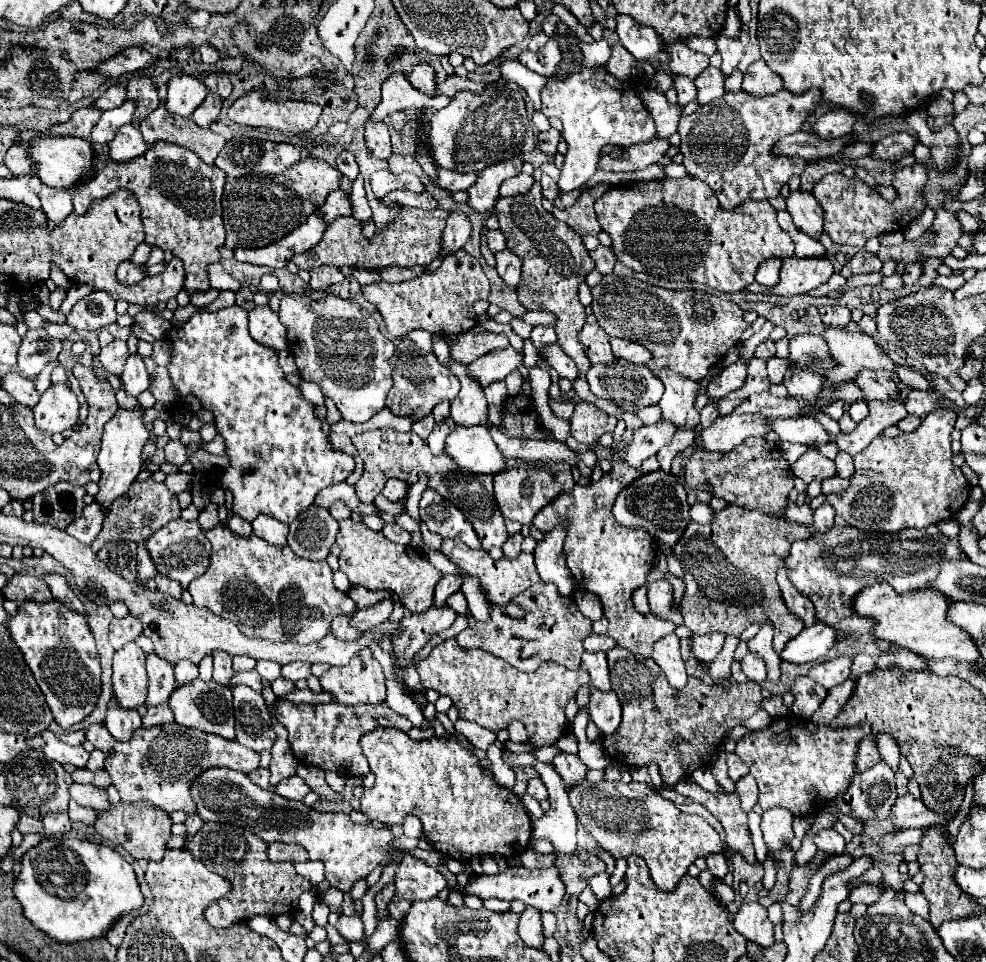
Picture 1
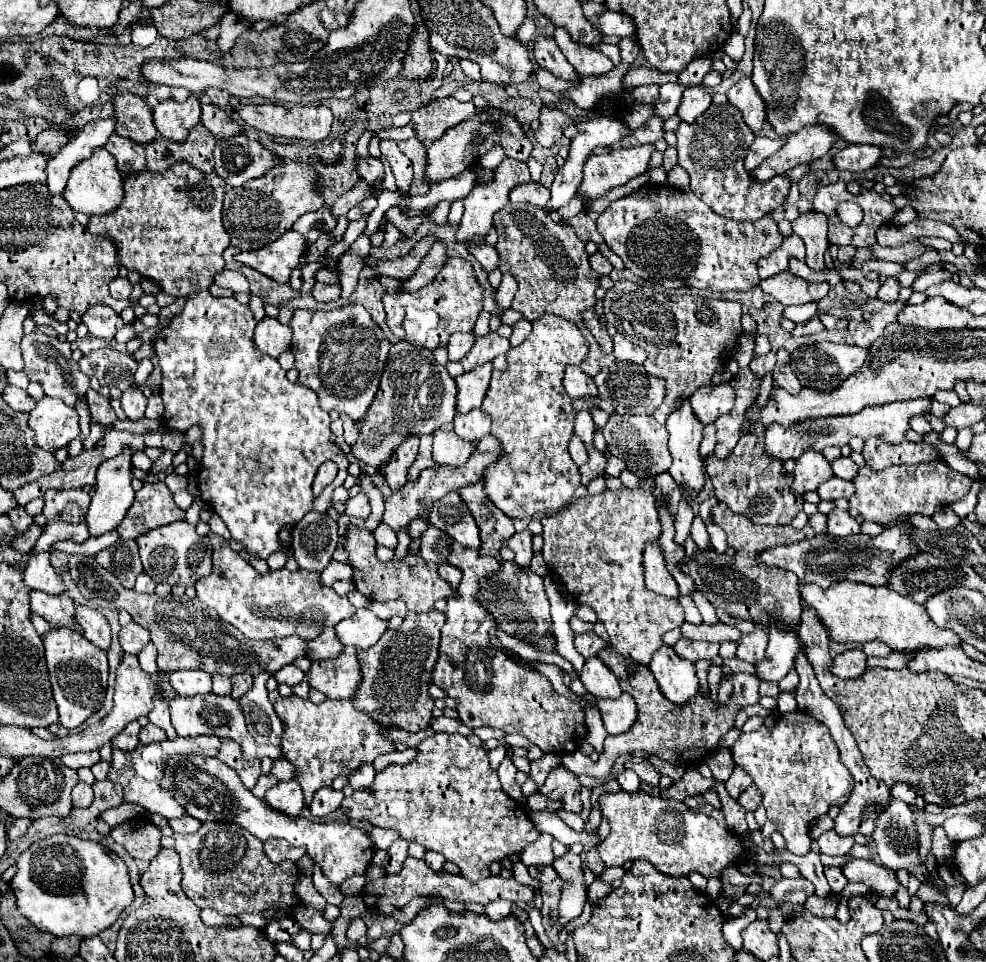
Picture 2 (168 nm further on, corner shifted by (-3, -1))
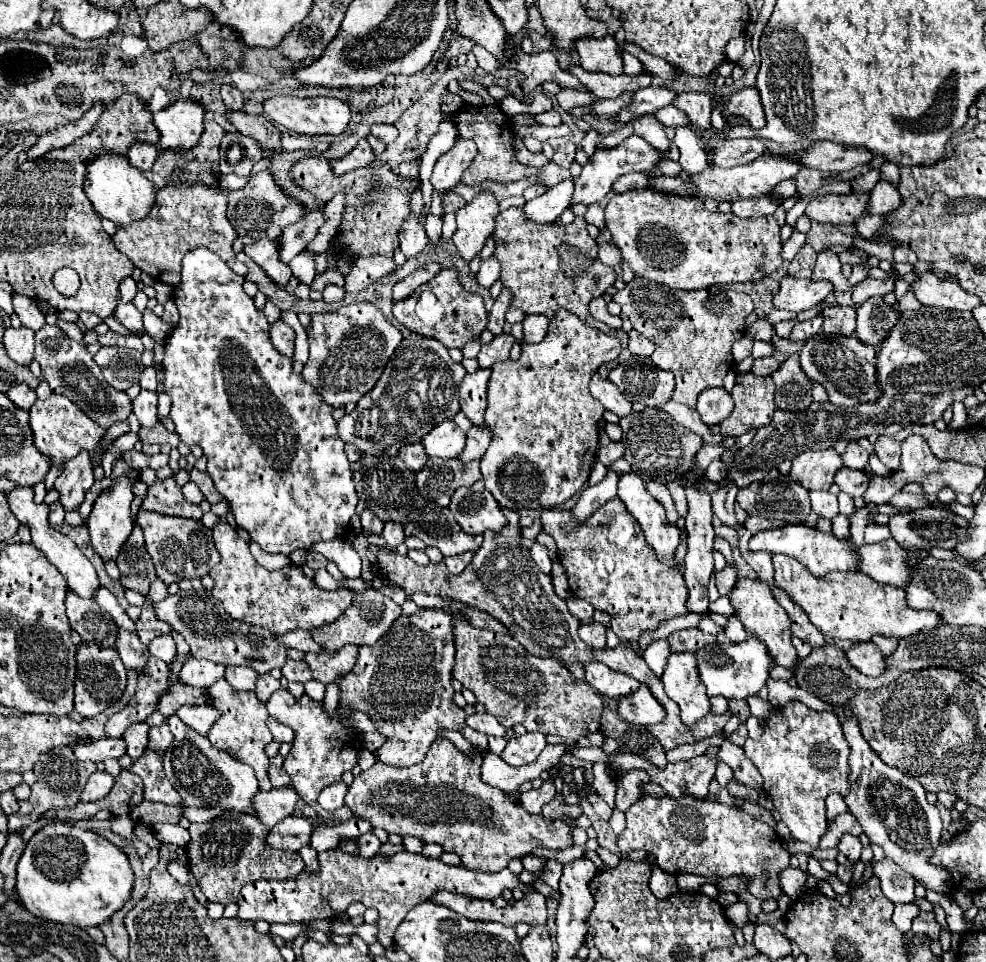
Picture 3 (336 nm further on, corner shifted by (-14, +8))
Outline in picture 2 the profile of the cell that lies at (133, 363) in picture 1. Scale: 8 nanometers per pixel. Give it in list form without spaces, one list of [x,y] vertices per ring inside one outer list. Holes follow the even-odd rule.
[[[134,385],[132,389],[122,393],[122,409],[128,415],[128,419],[136,421],[144,417],[144,409],[146,409],[146,397],[144,393]]]

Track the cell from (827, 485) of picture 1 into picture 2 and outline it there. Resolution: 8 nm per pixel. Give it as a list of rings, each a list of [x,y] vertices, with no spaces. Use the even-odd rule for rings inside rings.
[[[832,477],[832,479],[828,479],[826,483],[822,483],[822,485],[818,487],[820,499],[826,499],[826,501],[834,501],[834,499],[838,499],[838,497],[850,499],[852,493],[854,493],[852,481],[844,481],[844,479],[838,479],[838,477]]]

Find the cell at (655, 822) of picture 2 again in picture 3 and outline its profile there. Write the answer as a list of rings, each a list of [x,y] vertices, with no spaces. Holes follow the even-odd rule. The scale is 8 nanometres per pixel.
[[[643,796],[625,812],[625,816],[627,828],[617,838],[621,854],[643,848],[653,854],[659,868],[669,874],[675,874],[677,870],[679,874],[701,874],[707,878],[745,878],[749,880],[747,892],[759,900],[777,900],[783,894],[779,872],[789,866],[789,852],[769,824],[755,820],[735,806],[697,800],[693,796],[683,796],[679,800],[669,796]]]

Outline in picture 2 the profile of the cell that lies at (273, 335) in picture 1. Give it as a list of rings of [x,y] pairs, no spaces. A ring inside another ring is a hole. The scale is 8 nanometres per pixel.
[[[264,317],[258,321],[254,329],[254,343],[262,353],[268,353],[270,357],[278,357],[280,353],[290,349],[290,327],[282,325],[274,317]]]

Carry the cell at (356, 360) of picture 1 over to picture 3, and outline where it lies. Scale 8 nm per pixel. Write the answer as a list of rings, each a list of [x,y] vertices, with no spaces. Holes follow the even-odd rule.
[[[369,302],[341,306],[337,312],[313,314],[307,334],[311,354],[301,376],[305,382],[317,388],[323,402],[333,408],[341,408],[347,402],[357,402],[363,394],[367,394],[403,340],[401,332],[385,320],[375,304]]]

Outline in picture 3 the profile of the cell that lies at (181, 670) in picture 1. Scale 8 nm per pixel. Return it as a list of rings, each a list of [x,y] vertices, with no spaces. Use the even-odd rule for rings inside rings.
[[[187,660],[179,672],[179,682],[187,684],[187,686],[197,686],[197,688],[207,688],[211,684],[215,684],[217,680],[223,678],[225,666],[215,664],[211,660]]]

